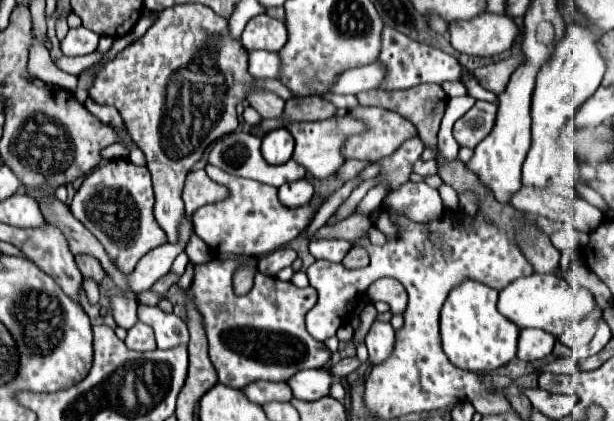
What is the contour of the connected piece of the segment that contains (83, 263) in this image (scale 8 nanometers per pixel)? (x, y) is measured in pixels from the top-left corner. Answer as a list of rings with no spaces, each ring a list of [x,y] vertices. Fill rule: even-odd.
[[[78,255],[76,263],[78,263],[78,267],[86,279],[94,279],[96,283],[102,283],[102,279],[106,277],[100,263],[96,263],[96,259],[92,259],[88,255]]]

